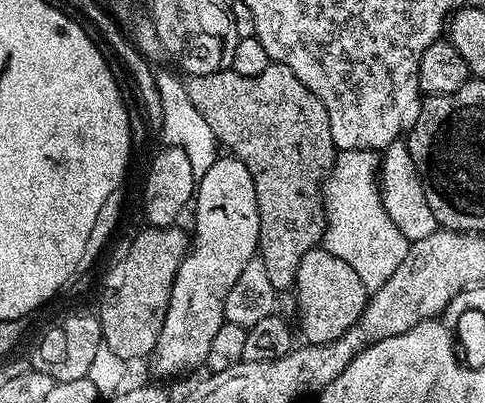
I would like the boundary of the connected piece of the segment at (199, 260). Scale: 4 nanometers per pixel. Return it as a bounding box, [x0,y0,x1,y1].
[148,158,260,380]

